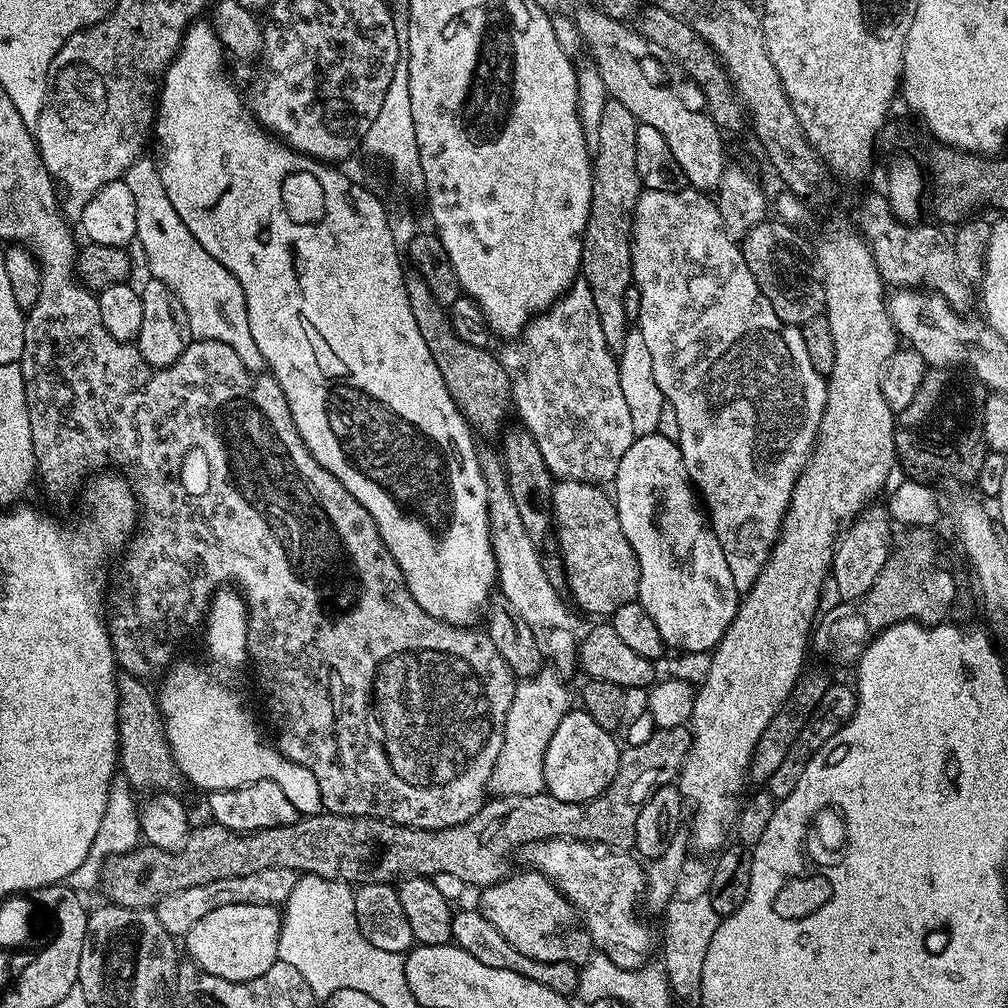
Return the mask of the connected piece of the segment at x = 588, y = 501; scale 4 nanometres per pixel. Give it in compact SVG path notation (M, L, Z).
M561 480L553 487L552 490L552 519L554 521L554 540L560 543L558 555L564 566L564 575L566 577L566 588L572 591L572 596L576 599L576 604L584 612L596 616L592 618L608 618L613 612L618 610L618 606L626 606L633 603L640 595L640 568L636 565L636 556L632 552L630 542L626 542L626 534L622 534L622 522L618 522L618 514L616 513L616 505L613 497L604 493L603 487L586 481Z

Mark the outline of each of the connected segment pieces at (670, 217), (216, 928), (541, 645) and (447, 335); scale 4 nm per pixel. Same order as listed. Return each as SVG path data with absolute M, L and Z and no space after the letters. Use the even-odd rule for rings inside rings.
M686 186L680 192L641 191L632 223L632 283L634 291L640 296L638 330L646 341L646 347L650 349L654 382L658 382L658 390L662 390L671 415L672 412L676 415L674 436L682 450L688 478L706 509L706 515L718 538L718 546L722 546L722 554L726 554L726 563L730 566L730 575L734 578L737 592L746 593L750 586L754 586L758 574L762 574L772 547L780 538L780 527L784 524L784 515L788 513L794 486L816 446L816 435L820 433L822 414L826 410L828 385L825 377L820 376L814 366L810 366L810 358L806 355L806 342L802 342L800 328L788 326L782 330L778 314L774 314L774 306L770 306L766 294L758 290L758 282L754 282L754 274L750 274L750 266L746 266L741 245L732 240L730 234L726 234L715 199L711 195L697 192L691 186Z
M231 904L218 906L218 910L210 910L206 918L198 918L194 926L184 933L182 944L188 947L191 963L201 968L206 974L214 974L218 978L226 978L230 982L247 982L257 980L278 959L278 938L280 937L280 921L282 912L274 904Z
M485 449L479 451L483 477L486 478L488 521L491 530L491 546L495 554L497 585L499 591L501 588L503 594L501 597L507 602L508 606L512 607L526 623L526 626L533 631L538 650L542 652L545 661L548 661L557 671L567 672L566 670L575 669L578 662L578 632L576 636L570 614L559 594L559 587L550 582L550 578L545 572L541 553L538 554L537 550L539 547L530 538L525 523L522 522L521 515L518 512L518 506L515 505L513 495L510 494L508 480L505 478L503 459L496 450L495 452Z
M414 270L409 271L404 277L406 282L406 298L410 298L410 310L414 314L414 323L418 330L422 330L422 339L426 347L434 357L434 362L450 390L450 394L460 407L469 425L474 426L475 431L481 437L492 436L501 431L504 419L508 416L508 410L513 407L511 383L506 370L500 364L499 355L488 348L469 346L454 334L450 326L448 309L440 304L430 294L430 286Z

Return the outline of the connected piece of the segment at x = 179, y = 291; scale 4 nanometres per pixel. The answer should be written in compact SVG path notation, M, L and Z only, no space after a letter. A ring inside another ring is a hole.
M141 158L133 162L127 170L126 183L130 186L130 194L134 194L135 243L140 244L141 250L144 251L144 260L148 263L147 275L153 280L170 286L170 290L174 290L178 302L182 302L182 306L186 310L189 333L195 339L222 342L226 346L230 346L230 350L234 350L234 354L238 354L238 358L242 358L242 366L246 366L246 370L257 374L263 373L266 365L262 353L258 350L258 346L250 334L250 318L246 310L246 298L238 278L234 278L234 274L230 274L230 270L226 270L226 266L222 266L214 258L210 258L210 254L206 254L206 250L202 250L202 246L196 241L194 234L190 234L190 230L186 228L186 222L182 222L182 218L178 218L178 210L174 210L174 206L170 206L170 198L166 198L162 178L156 169L156 160Z

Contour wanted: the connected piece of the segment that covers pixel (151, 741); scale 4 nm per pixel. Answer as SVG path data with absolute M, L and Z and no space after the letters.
M127 674L117 675L118 686L118 732L120 734L119 771L128 780L128 787L133 790L176 790L182 784L178 766L172 757L168 739L164 733L164 721L160 718L157 697L145 681Z

